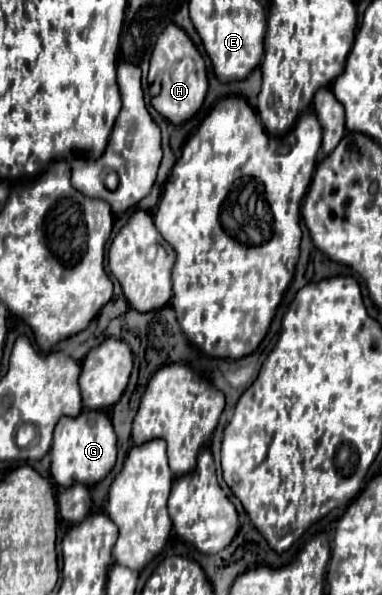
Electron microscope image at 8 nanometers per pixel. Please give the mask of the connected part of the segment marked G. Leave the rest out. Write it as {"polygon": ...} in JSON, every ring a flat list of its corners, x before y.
{"polygon":[[82,410,78,418,60,418,52,442,52,478,60,488,74,484,94,486,104,480,116,464,116,434,106,412]]}

